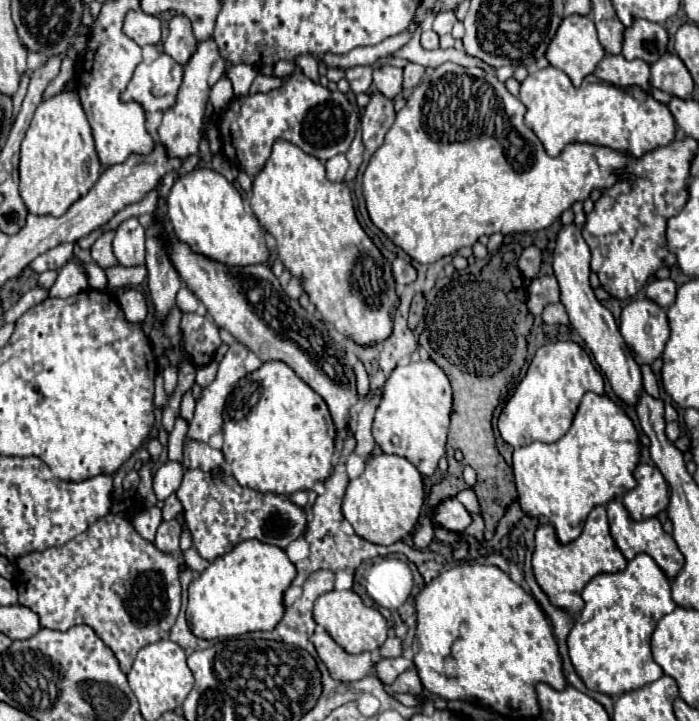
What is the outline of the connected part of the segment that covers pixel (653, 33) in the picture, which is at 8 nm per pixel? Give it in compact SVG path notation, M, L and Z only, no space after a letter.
M638 19L630 29L624 31L622 55L628 61L642 59L652 65L666 53L668 53L668 33L664 25Z

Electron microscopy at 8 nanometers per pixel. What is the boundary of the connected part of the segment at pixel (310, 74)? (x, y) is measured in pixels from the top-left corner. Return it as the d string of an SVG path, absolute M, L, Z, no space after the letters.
M305 54L295 59L296 66L312 81L319 82L318 58L312 54Z

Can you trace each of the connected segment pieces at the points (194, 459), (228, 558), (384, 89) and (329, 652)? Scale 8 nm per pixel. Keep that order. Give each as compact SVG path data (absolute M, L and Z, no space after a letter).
M186 439L186 443L184 443L184 461L182 463L184 463L186 469L200 467L200 469L212 471L212 469L216 469L224 463L224 455L218 449L208 447L202 441Z
M242 541L230 553L212 561L188 587L186 617L198 639L238 637L252 631L272 631L282 619L282 595L296 577L286 553L260 541Z
M392 65L376 69L374 71L374 85L386 99L394 99L404 89L402 87L402 69L392 67Z
M324 629L312 633L310 641L316 647L320 661L326 665L326 669L336 681L358 681L372 671L374 663L370 659L370 653L360 655L346 653L340 645L334 643L334 639Z

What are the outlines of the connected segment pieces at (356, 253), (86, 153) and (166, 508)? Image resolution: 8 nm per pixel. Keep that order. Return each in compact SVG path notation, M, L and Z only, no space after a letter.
M278 139L266 165L254 177L250 207L262 227L276 239L278 257L284 267L302 281L304 293L308 293L310 301L316 305L322 317L326 317L326 321L336 327L336 331L354 339L360 345L372 345L374 341L382 341L382 337L390 335L392 315L398 307L398 295L394 291L390 263L382 257L378 247L360 227L348 185L332 183L326 177L326 167L320 159L304 153L290 141Z
M62 91L50 99L44 99L26 131L26 137L22 141L20 149L20 197L26 203L28 211L34 215L54 215L60 217L68 211L68 207L84 197L94 183L100 177L100 165L98 155L94 153L94 141L90 133L90 125L84 113L84 107L80 103L80 97L76 91Z
M170 495L164 505L162 505L162 519L164 521L170 521L170 519L178 519L182 513L182 505L180 501L176 499L176 495Z

